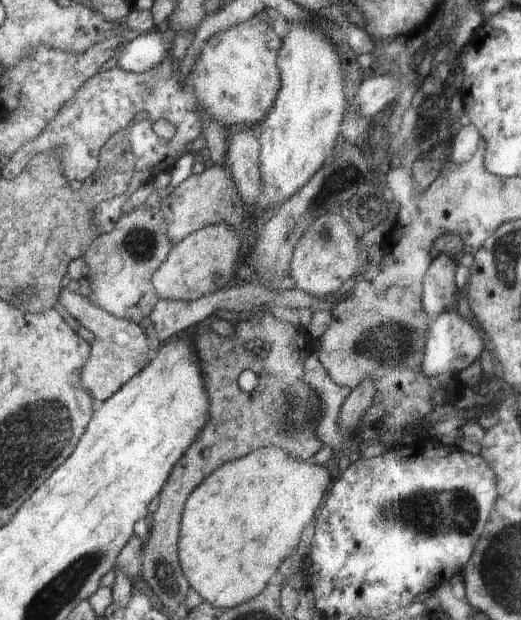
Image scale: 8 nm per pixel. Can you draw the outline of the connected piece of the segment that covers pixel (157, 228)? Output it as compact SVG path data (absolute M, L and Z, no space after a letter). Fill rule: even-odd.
M148 202L138 208L126 211L123 218L115 224L110 232L98 234L96 240L91 244L90 250L82 256L87 261L89 271L86 279L93 292L86 298L106 312L133 323L140 323L148 318L160 299L151 283L151 278L170 252L171 241L167 232L165 216L158 203Z

